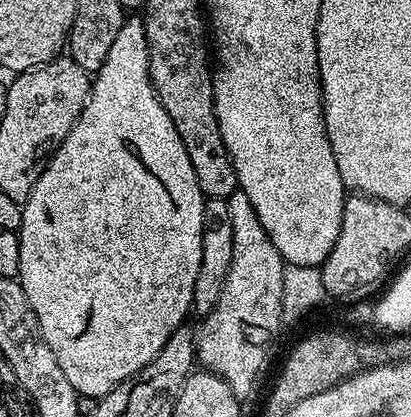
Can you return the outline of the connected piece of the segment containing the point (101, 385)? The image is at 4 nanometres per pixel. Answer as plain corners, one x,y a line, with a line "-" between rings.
137,17
126,18
123,29
115,37
107,53
107,61
92,76
87,91
83,113
75,121
71,133
57,146
35,181
29,196
21,208
19,228
19,282
27,301
38,318
39,329
47,345
54,351
55,358
63,369
64,376
81,397
100,397
111,393
115,385
127,381
143,365
151,362
163,349
163,345
175,329
186,322
191,315
195,277
199,277
199,265
203,261
203,209
206,196
201,192
201,180
197,178
191,165
191,157
163,105
158,101
153,89
153,79
149,76
149,44
151,42
147,23

